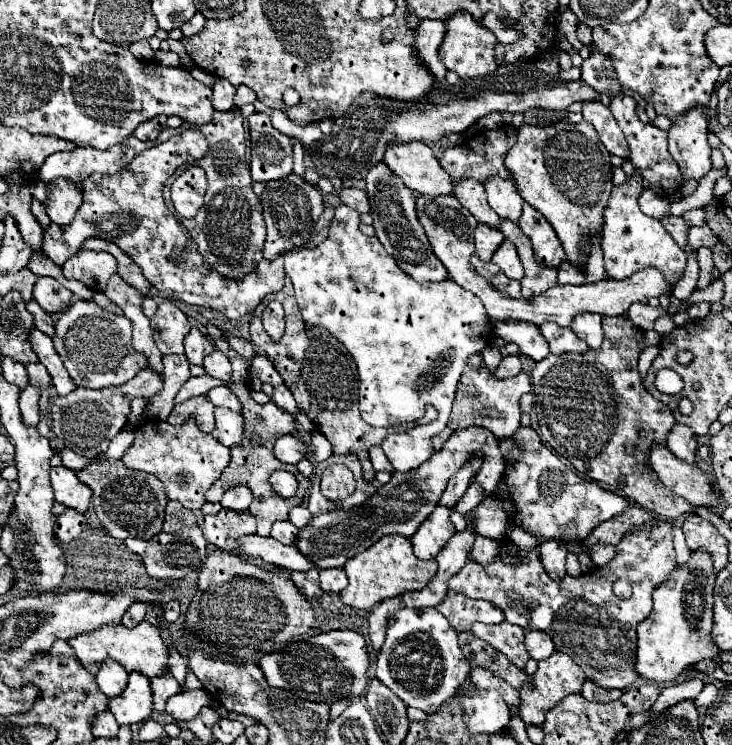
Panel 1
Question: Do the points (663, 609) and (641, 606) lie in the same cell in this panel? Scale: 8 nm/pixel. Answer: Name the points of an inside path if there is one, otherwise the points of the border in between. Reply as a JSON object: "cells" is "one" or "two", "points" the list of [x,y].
{"cells":"two","points":[[636,661],[638,625],[652,612],[652,593],[656,590],[656,587],[665,583],[667,576],[676,568],[677,564]]}

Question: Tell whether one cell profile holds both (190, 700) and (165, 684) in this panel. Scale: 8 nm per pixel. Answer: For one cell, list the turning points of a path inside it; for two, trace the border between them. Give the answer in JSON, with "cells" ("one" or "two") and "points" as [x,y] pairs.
{"cells":"two","points":[[164,712],[168,699],[172,698],[174,695],[177,695],[178,693],[181,693],[183,690]]}

